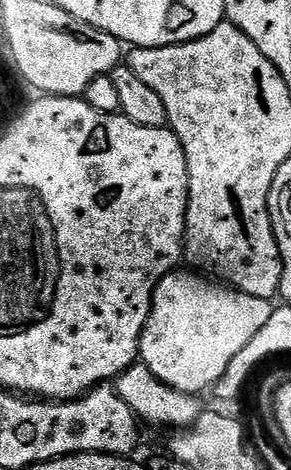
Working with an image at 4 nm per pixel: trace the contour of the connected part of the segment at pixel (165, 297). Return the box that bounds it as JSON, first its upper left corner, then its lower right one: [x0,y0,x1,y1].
[139,270,273,393]

